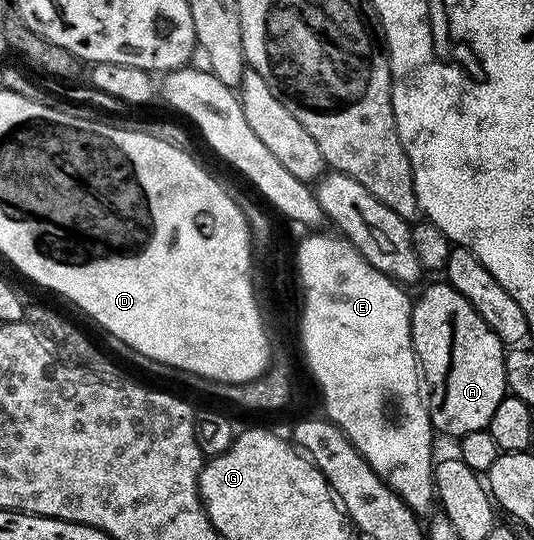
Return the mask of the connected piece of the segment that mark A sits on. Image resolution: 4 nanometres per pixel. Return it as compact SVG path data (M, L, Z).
M441 284L441 286L425 285L428 302L438 304L450 304L450 310L456 310L458 318L458 338L454 352L448 354L448 372L422 372L422 374L442 374L444 388L442 392L448 392L448 400L442 400L440 404L428 404L428 415L432 421L433 431L444 434L453 434L453 439L459 440L463 434L487 430L498 404L506 396L508 385L506 384L506 368L504 356L505 343L489 328L478 316L478 312L469 304L453 286Z

